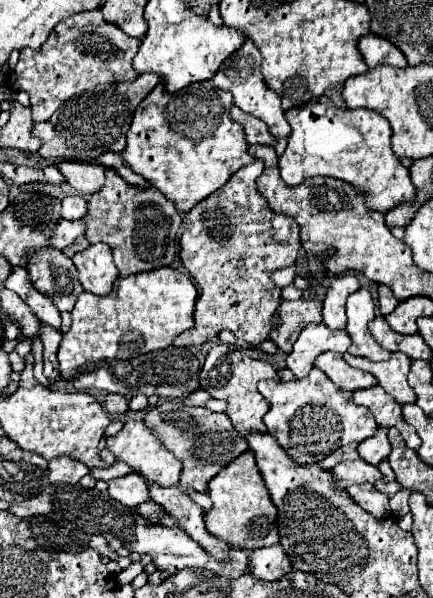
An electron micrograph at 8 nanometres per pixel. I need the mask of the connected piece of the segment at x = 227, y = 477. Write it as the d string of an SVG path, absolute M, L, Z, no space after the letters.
M248 449L242 457L236 457L226 469L222 469L216 477L210 479L208 497L212 499L212 509L204 513L206 529L228 543L230 547L240 549L258 549L270 547L278 543L278 529L276 529L276 507L268 497L268 489L264 487L262 475L254 463L254 453Z

